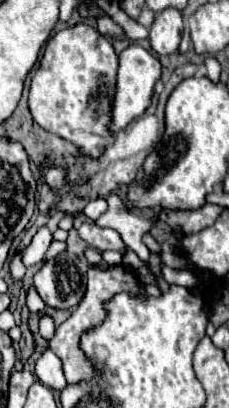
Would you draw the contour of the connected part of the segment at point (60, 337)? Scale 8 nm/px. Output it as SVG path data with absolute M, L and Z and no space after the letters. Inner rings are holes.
M115 265L109 269L89 269L89 281L87 281L87 293L83 297L83 301L79 303L79 307L73 311L73 315L61 323L53 335L53 339L49 341L49 349L61 359L63 363L63 375L67 379L67 383L81 383L81 381L91 381L93 377L99 377L93 361L85 355L85 351L79 345L79 339L85 331L97 327L105 317L107 317L107 301L109 297L115 297L117 293L131 293L135 297L143 297L147 295L145 287L139 285L137 273L131 267L125 265Z

